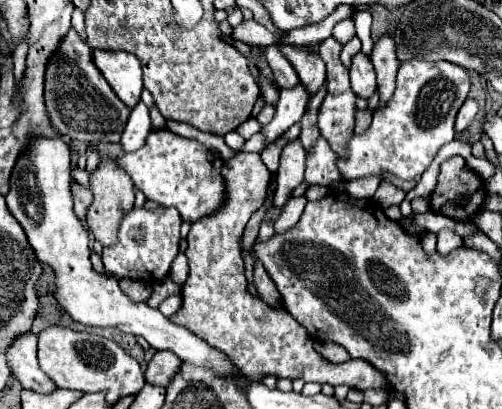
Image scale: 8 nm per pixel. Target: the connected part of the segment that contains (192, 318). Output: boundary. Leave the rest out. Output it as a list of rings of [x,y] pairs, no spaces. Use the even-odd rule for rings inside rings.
[[[237,153],[233,159],[225,161],[225,165],[221,169],[221,175],[225,177],[225,185],[227,185],[227,203],[213,217],[201,219],[195,225],[191,225],[191,231],[187,235],[189,247],[185,251],[185,255],[189,259],[189,277],[183,285],[183,307],[175,315],[171,315],[169,319],[173,319],[173,323],[177,323],[177,325],[183,325],[183,327],[191,329],[195,335],[203,337],[213,347],[227,353],[227,357],[233,359],[233,363],[241,371],[241,375],[245,375],[249,379],[261,380],[267,373],[271,373],[275,377],[287,377],[287,379],[303,377],[305,381],[329,383],[333,387],[335,385],[347,385],[347,387],[359,389],[359,391],[387,389],[385,387],[385,375],[377,373],[377,369],[373,369],[373,365],[369,365],[367,361],[349,359],[349,361],[339,363],[339,365],[333,365],[333,363],[325,361],[313,349],[313,339],[303,329],[303,325],[293,321],[293,317],[289,317],[289,313],[283,307],[271,307],[261,297],[257,297],[249,291],[247,279],[245,279],[243,255],[241,255],[241,237],[243,237],[243,231],[245,231],[245,225],[247,225],[249,217],[265,201],[265,193],[267,193],[267,187],[269,187],[269,181],[271,181],[271,173],[265,167],[265,163],[261,161],[259,153]]]

